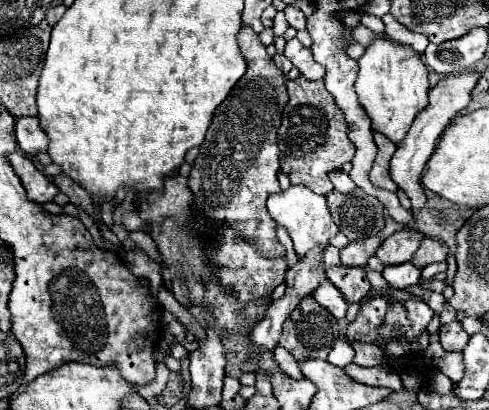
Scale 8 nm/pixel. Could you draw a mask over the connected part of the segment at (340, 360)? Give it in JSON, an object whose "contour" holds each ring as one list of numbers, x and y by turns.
{"contour":[[338,340,332,346,330,354,328,354,328,362,334,364,334,366,340,366,340,368,344,368,346,364,350,364,352,360,354,360,354,348,348,342,342,342,342,340]]}

